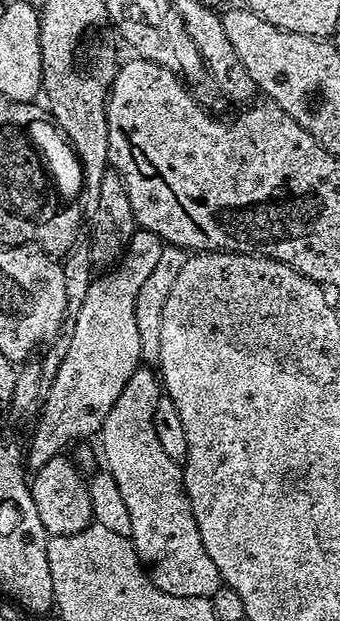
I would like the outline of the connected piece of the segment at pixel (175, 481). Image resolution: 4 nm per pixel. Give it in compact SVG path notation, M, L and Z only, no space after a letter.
M151 367L138 368L121 391L121 395L117 397L103 423L101 457L102 460L103 457L107 460L106 472L111 473L113 479L117 479L117 488L125 498L125 507L129 507L129 519L133 519L131 543L135 547L135 554L143 562L151 582L169 595L214 598L215 592L221 589L219 572L213 559L209 559L209 551L205 551L205 543L201 543L201 531L197 531L197 519L193 519L191 504L183 486L183 470L180 462L165 455L165 450L157 439L157 431L153 431L153 415L157 411L160 396L161 381L156 370Z

